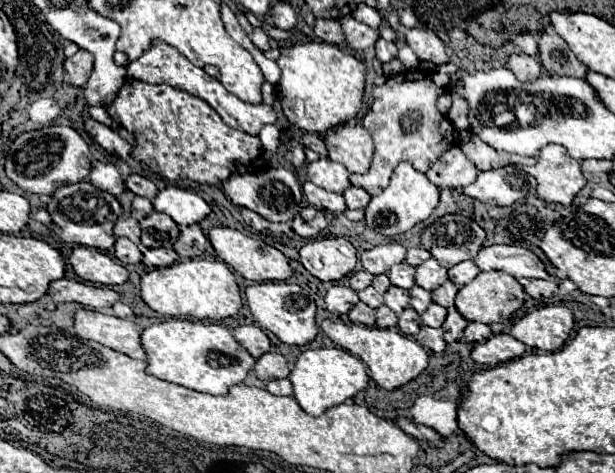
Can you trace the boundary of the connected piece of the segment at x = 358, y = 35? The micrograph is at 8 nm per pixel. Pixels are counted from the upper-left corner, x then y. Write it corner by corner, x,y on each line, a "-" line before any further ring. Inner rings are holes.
347,16
341,20
341,28
343,28
343,34
345,34
345,40
347,44
353,48
353,50
365,50
369,46
375,44
375,40
379,38
379,32
357,22
355,18

